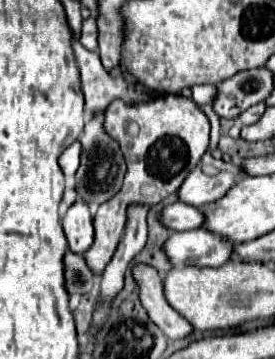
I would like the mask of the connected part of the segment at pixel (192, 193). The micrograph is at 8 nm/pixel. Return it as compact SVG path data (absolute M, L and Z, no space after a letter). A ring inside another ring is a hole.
M219 163L219 173L215 177L207 177L201 173L201 165L197 165L187 179L183 181L183 185L179 187L177 195L179 201L193 205L193 207L203 207L205 203L211 203L219 197L223 197L229 187L235 183L235 175L241 175L239 167L233 167L229 163Z

